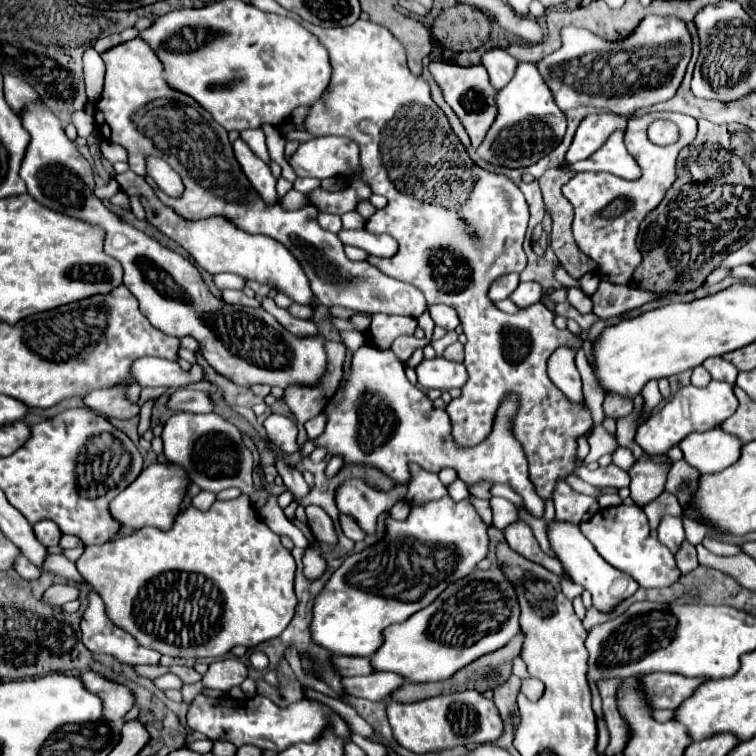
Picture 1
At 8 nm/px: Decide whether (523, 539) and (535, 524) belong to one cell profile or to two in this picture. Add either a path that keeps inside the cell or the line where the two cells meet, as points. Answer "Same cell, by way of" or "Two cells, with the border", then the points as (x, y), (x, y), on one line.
Two cells, with the border (519, 520), (530, 526), (540, 547), (548, 555), (555, 556)

